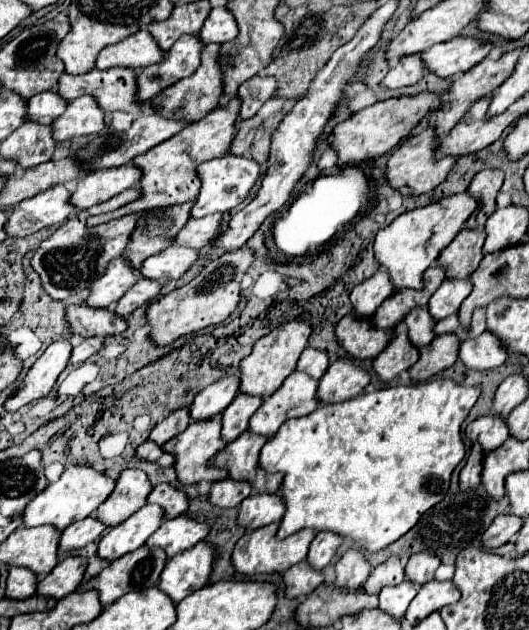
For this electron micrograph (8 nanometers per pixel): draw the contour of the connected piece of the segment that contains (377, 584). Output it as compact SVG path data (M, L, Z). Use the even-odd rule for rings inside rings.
M389 557L383 565L377 565L377 567L373 569L373 573L371 573L371 577L365 581L363 589L365 589L367 593L377 595L385 585L399 585L399 583L403 581L403 577L405 577L403 573L405 573L405 569L403 569L399 557Z

